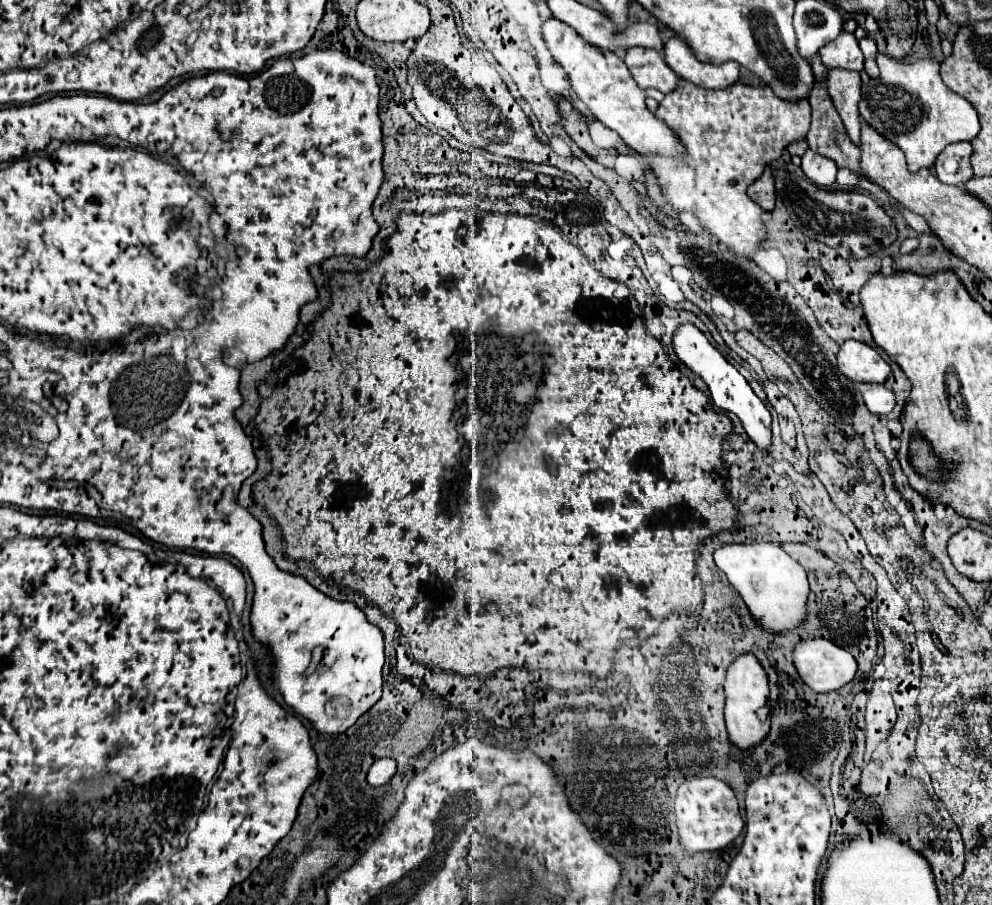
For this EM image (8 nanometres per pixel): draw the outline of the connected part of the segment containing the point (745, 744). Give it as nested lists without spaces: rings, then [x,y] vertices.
[[[742,653],[732,661],[732,665],[728,665],[724,679],[724,695],[726,695],[724,719],[730,741],[740,749],[748,749],[758,741],[762,741],[762,737],[766,737],[770,729],[770,721],[762,721],[758,717],[758,711],[768,705],[768,675],[754,653]]]

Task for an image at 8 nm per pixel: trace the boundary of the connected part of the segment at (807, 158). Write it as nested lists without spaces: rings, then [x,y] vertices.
[[[806,149],[802,157],[802,171],[804,175],[814,181],[816,185],[832,185],[836,181],[836,163],[814,153],[812,149]]]

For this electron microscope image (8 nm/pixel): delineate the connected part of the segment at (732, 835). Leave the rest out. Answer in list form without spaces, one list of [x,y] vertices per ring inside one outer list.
[[[694,777],[682,783],[674,801],[674,815],[678,827],[678,843],[684,851],[690,853],[720,851],[732,843],[744,827],[734,791],[716,777]]]

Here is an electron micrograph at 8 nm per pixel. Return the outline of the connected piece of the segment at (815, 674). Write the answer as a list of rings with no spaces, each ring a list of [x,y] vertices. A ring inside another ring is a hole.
[[[806,639],[794,647],[794,667],[816,693],[840,689],[854,679],[856,659],[828,639]]]

